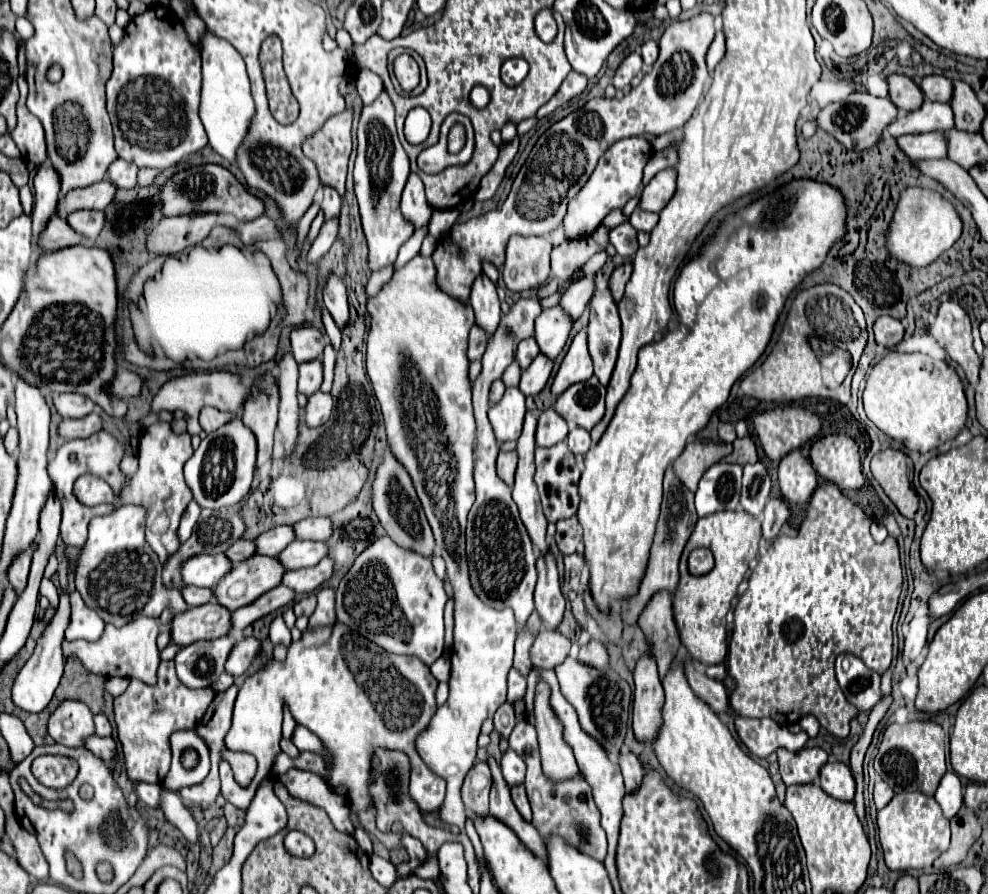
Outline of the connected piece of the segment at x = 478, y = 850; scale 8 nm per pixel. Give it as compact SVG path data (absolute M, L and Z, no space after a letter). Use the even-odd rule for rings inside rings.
M467 817L466 819L465 830L468 838L470 839L473 845L475 853L478 854L480 858L484 858L484 853L483 853L482 844L480 842L480 838L474 828L473 823L470 821L469 817Z

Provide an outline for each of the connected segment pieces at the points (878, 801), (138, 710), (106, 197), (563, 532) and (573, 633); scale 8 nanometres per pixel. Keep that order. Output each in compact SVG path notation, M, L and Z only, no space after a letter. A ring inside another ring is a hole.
M876 780L876 784L874 784L874 804L876 804L876 808L878 810L884 808L892 800L892 796L894 796L892 788L884 780Z
M174 660L162 662L158 668L158 684L148 686L140 680L132 680L128 690L114 698L114 716L118 724L118 738L122 742L122 752L126 760L126 770L130 780L160 784L170 770L170 734L176 730L186 730L198 726L206 708L214 700L216 692L212 688L194 690L178 682Z
M108 178L98 182L96 186L88 186L88 188L80 188L80 190L72 190L64 200L60 198L58 208L62 208L64 212L74 212L74 210L104 210L110 200L114 200L116 194L116 186L114 182L110 182Z
M572 516L568 520L560 520L556 524L556 544L562 554L576 552L580 542L582 542L582 530L580 530L576 516Z
M566 599L564 620L562 621L562 624L560 624L558 631L568 639L572 639L572 642L575 642L581 633L581 629L572 613L568 599Z

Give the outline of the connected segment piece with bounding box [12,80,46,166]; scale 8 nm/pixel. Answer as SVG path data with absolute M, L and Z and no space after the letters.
M20 80L18 124L12 132L12 138L14 138L22 158L28 160L28 162L34 162L36 166L40 166L46 160L46 140L44 140L42 124L26 108L26 96L28 96L28 86L26 86L24 80Z

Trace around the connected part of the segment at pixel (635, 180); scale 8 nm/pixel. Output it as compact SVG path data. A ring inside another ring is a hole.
M626 138L612 144L604 156L598 160L596 170L592 172L592 178L582 186L582 190L570 200L568 212L562 220L564 236L568 240L584 240L588 238L608 216L608 212L616 208L624 208L624 204L636 194L640 182L642 182L642 170L646 162L652 156L652 146L646 138Z

